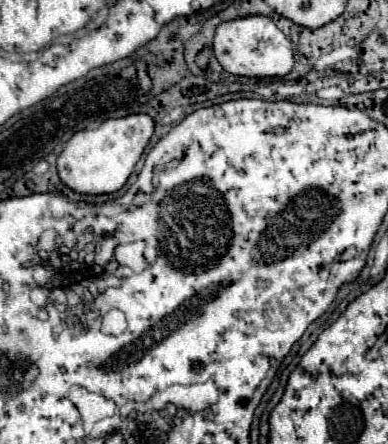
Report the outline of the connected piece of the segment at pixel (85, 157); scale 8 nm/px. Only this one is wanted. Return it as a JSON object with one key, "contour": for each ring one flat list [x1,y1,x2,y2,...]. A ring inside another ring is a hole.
{"contour":[[145,113,127,115,121,119,107,119,97,129,77,131,57,157,57,171,61,181,73,191,87,195,119,191,127,183,137,161,141,159,153,131,155,121,151,115]]}

